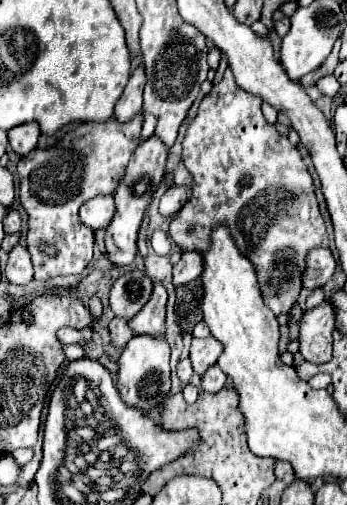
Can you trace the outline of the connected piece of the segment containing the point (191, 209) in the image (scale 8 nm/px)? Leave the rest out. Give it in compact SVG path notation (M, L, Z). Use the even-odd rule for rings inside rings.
M228 69L224 79L212 87L208 95L204 95L198 115L188 123L184 137L184 153L182 161L192 175L192 197L178 211L176 219L170 223L170 237L184 249L208 249L210 231L216 225L228 225L232 235L236 237L236 245L256 261L260 289L264 293L266 305L274 311L274 315L288 313L292 305L298 301L302 289L302 271L304 257L308 249L318 245L328 245L326 241L326 225L318 209L318 199L314 193L312 175L300 155L300 151L276 131L274 125L266 123L260 111L260 99L248 91L242 91L232 71ZM248 173L252 177L250 187L240 187L240 177Z

